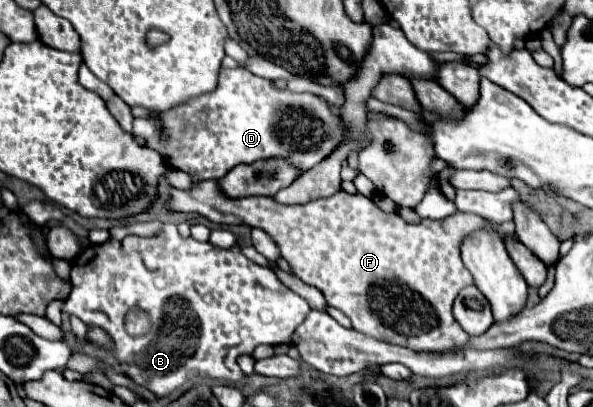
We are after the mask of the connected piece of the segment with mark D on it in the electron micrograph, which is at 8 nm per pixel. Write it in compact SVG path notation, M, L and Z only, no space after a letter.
M220 68L216 90L190 98L166 112L150 110L146 118L134 118L134 136L142 136L148 148L154 148L166 162L166 166L190 174L194 182L220 180L238 164L252 164L256 160L280 158L294 166L300 174L308 172L324 158L328 158L344 140L346 128L342 116L332 112L330 106L314 94L296 94L276 88L272 80L254 76L244 68Z

